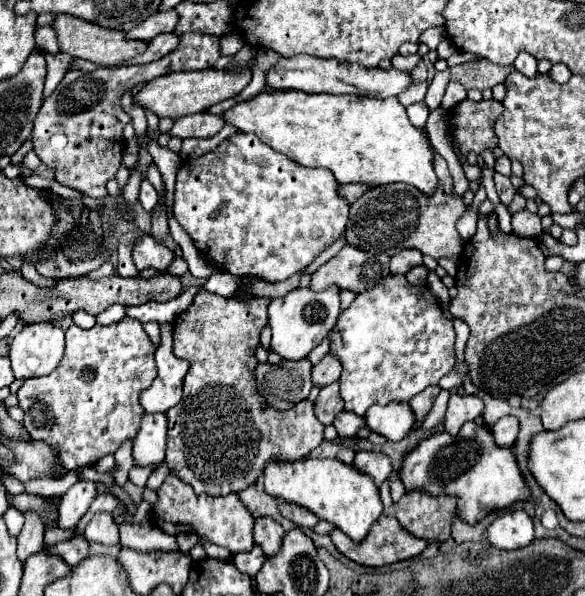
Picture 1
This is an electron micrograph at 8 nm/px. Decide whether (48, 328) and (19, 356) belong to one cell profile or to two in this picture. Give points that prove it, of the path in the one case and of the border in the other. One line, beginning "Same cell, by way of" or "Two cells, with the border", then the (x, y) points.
Same cell, by way of (30, 342)

